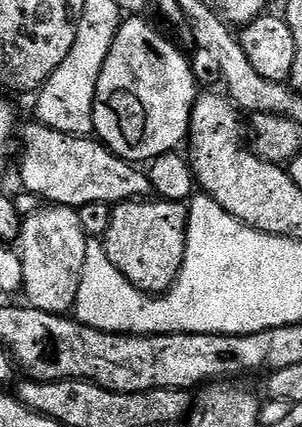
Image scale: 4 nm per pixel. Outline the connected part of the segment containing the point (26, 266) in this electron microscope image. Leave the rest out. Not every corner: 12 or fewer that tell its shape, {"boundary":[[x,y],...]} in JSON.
{"boundary":[[75,208],[23,217],[31,307],[73,311],[89,239]]}

